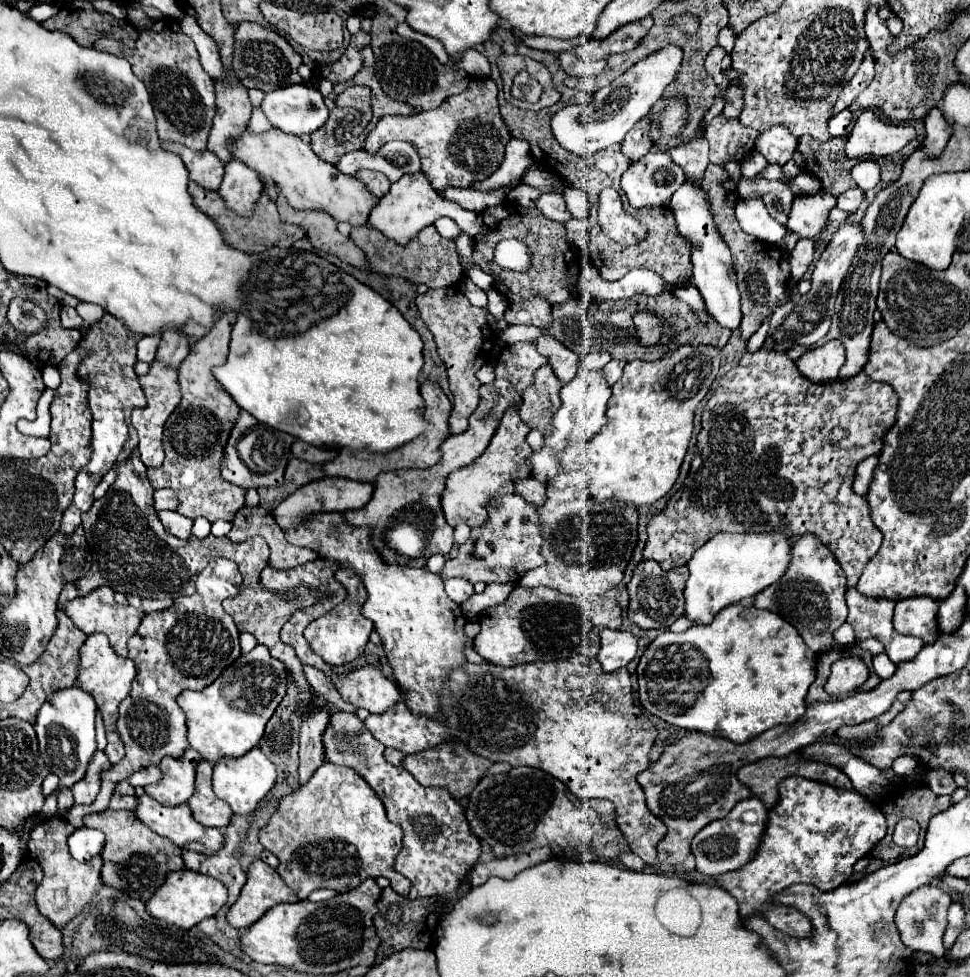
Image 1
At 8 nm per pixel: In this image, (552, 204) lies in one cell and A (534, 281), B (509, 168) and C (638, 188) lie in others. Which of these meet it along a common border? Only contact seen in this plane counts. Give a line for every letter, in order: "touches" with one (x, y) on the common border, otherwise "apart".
A: touches (546, 216)
B: apart
C: apart

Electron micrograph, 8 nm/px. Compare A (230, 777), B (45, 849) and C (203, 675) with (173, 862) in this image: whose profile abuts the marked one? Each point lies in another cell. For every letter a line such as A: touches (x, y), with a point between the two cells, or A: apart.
A: apart
B: touches (100, 869)
C: touches (91, 813)

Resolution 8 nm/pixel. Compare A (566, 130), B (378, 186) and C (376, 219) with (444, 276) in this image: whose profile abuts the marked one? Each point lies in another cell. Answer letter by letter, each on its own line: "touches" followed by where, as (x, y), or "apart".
A: apart
B: apart
C: touches (396, 240)

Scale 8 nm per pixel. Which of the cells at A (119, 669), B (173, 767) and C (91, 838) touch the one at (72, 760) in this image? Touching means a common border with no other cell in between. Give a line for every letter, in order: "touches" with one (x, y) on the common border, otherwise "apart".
A: touches (89, 694)
B: apart
C: apart

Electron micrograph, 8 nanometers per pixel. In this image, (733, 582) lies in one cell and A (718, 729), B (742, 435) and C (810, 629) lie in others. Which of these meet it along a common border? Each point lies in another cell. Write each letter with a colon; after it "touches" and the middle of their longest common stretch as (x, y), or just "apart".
A: touches (716, 616)
B: touches (739, 532)
C: touches (782, 574)

